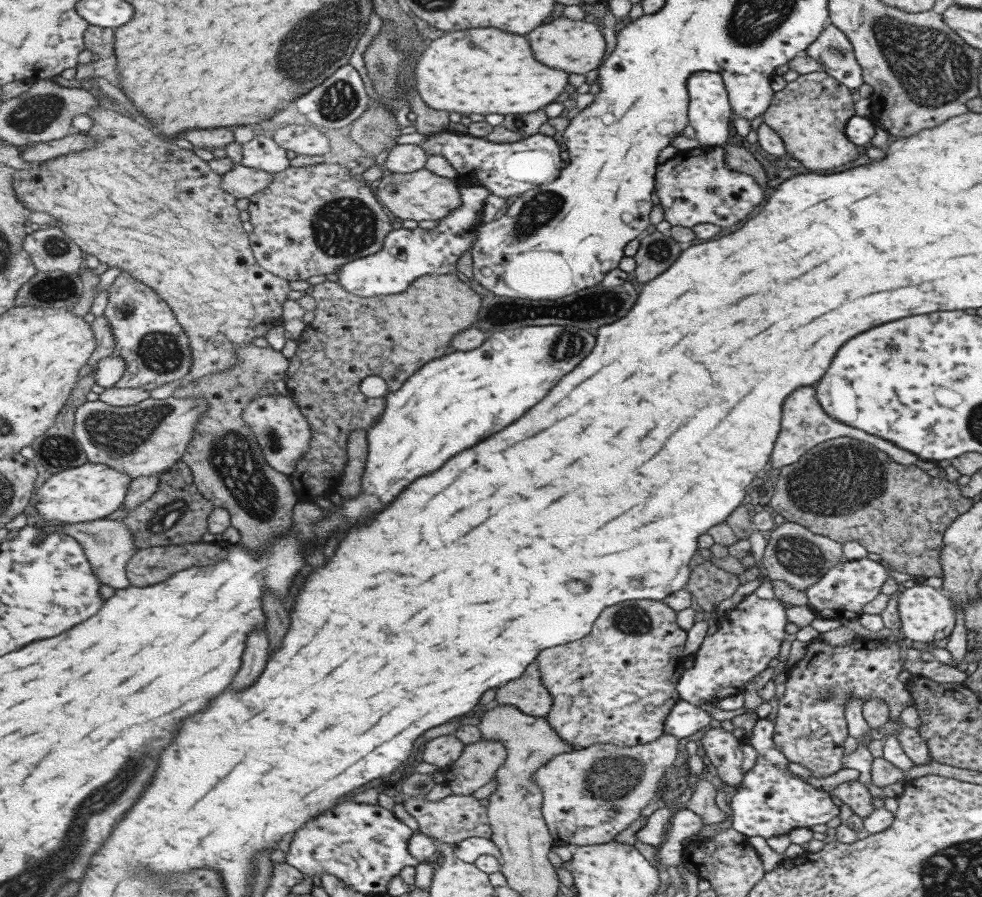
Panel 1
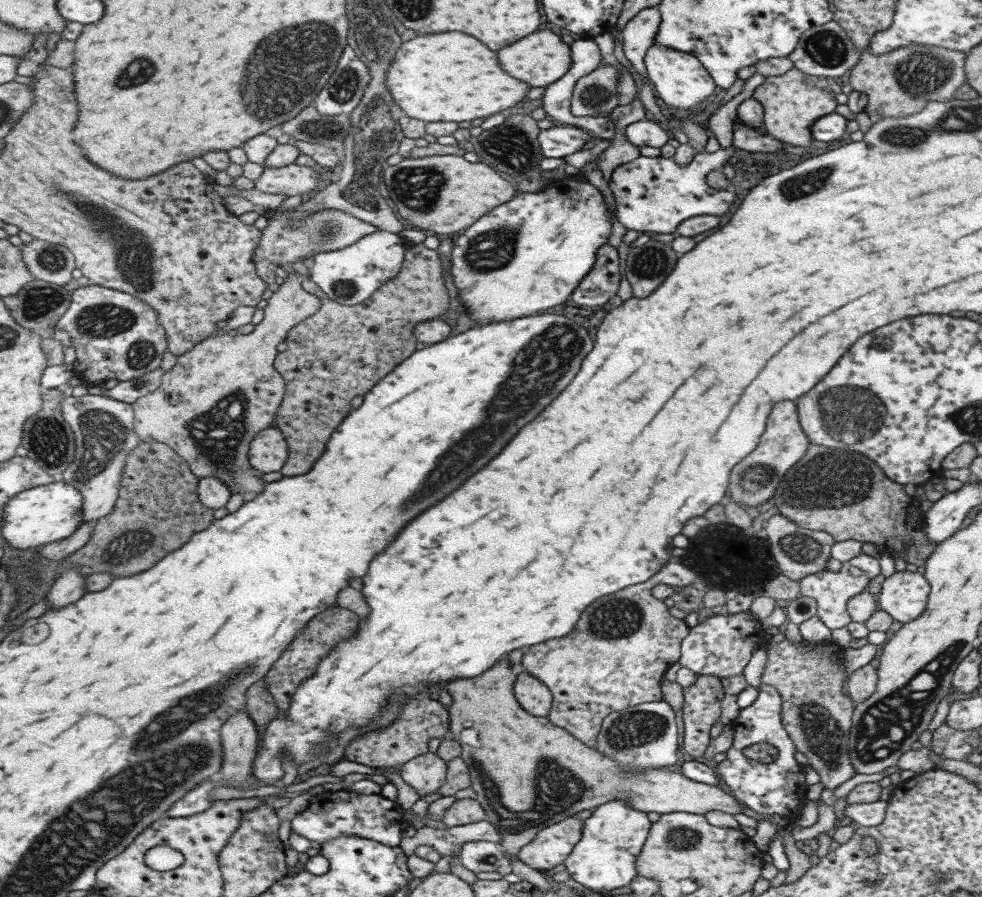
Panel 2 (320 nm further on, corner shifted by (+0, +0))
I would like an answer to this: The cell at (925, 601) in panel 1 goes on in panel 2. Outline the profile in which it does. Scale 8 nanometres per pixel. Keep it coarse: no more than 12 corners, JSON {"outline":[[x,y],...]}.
{"outline":[[917,572],[886,576],[878,608],[897,622],[924,611],[929,583]]}

